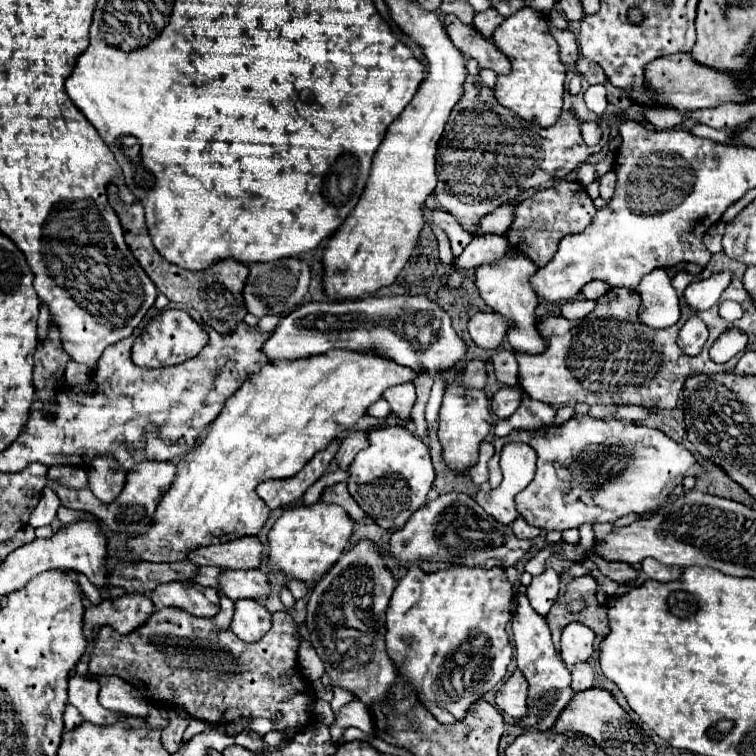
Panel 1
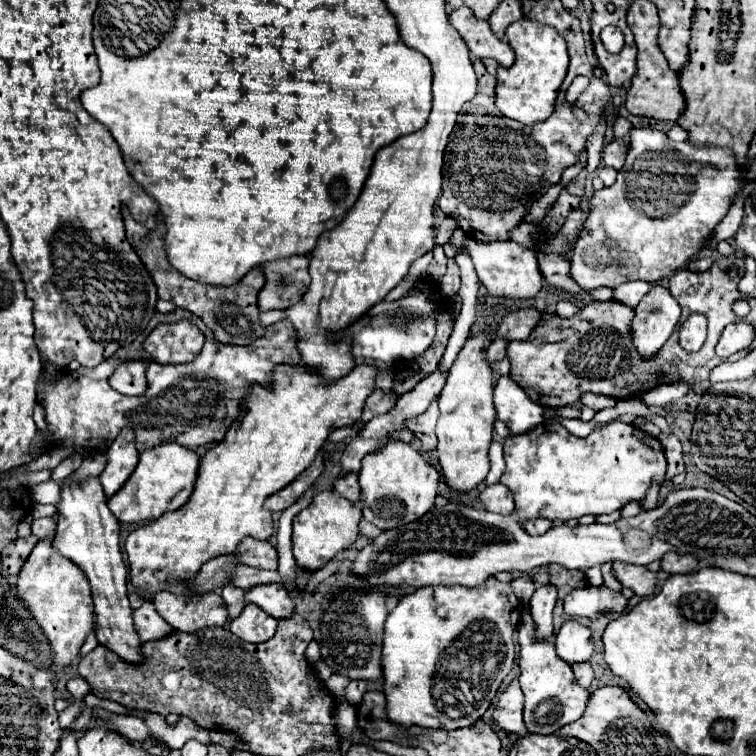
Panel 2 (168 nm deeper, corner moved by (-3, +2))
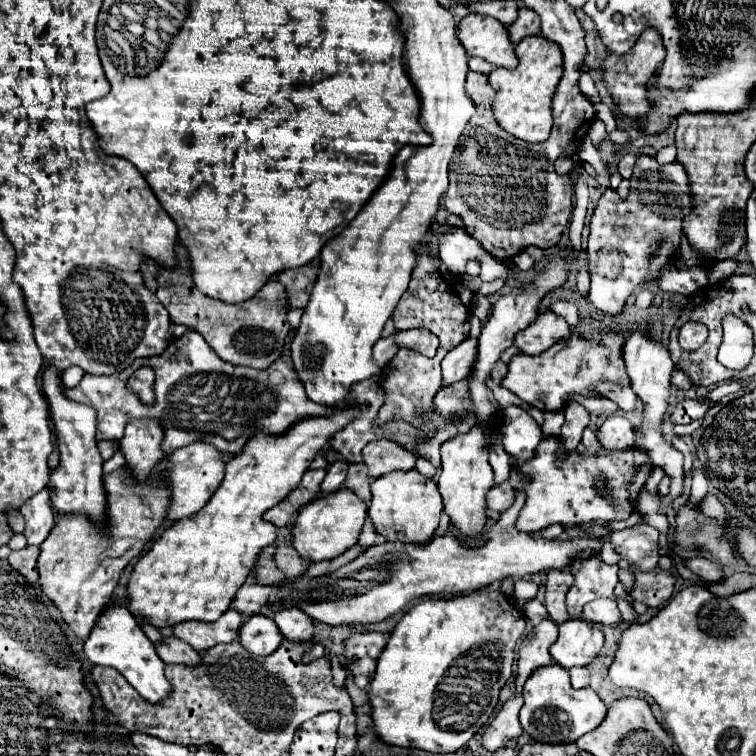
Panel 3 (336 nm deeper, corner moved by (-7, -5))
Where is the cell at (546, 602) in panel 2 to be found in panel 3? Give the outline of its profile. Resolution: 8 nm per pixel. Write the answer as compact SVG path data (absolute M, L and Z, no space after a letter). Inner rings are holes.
M543 619L521 643L519 647L519 665L517 665L517 693L521 693L523 683L527 681L527 677L543 665L549 665L553 659L549 655L549 647L555 643L557 639L557 625L553 623L553 619Z

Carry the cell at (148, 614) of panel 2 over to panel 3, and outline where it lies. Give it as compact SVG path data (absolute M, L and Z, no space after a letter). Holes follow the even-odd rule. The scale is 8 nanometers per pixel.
M173 635L163 637L161 643L155 645L155 651L165 663L185 663L185 665L201 663L201 655L197 651L193 651L193 647L189 647L185 641L181 641Z

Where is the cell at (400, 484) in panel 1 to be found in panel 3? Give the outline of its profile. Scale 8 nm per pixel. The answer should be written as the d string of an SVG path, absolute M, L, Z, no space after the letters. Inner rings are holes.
M417 469L413 471L391 471L389 475L381 475L371 483L373 503L369 507L369 519L373 521L379 535L387 541L403 541L403 543L427 543L439 525L439 515L443 509L441 493L431 477L421 475Z

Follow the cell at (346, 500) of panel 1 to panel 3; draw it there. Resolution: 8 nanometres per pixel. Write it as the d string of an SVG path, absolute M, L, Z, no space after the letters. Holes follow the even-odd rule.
M353 463L353 465L349 465L345 487L347 487L347 489L351 489L357 497L361 497L367 505L371 503L369 483L371 483L371 479L369 479L369 473L367 473L365 463Z

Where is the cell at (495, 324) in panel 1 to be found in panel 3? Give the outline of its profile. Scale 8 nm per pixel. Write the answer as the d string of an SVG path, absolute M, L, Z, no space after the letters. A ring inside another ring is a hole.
M545 311L537 315L537 319L529 327L525 327L515 335L513 345L527 355L539 355L559 339L567 337L569 337L569 325L565 323L565 319L561 319L553 311Z

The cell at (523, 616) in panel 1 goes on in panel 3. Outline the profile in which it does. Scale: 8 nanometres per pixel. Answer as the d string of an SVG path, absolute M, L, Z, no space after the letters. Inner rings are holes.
M551 663L549 667L533 671L533 675L527 679L523 687L523 699L525 703L521 707L521 725L531 735L531 739L539 743L573 743L581 735L595 729L607 713L605 703L591 687L585 689L571 687L569 673L559 663Z

